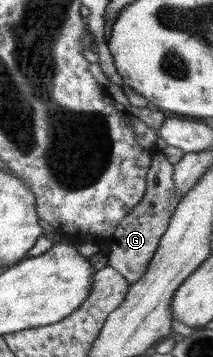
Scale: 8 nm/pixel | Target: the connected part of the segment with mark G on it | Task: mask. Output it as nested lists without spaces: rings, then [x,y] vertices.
[[[157,150],[152,157],[146,175],[146,193],[141,202],[117,225],[112,236],[111,245],[108,246],[108,265],[113,267],[130,284],[135,283],[143,274],[158,248],[160,238],[165,234],[171,216],[181,202],[181,194],[175,193],[174,165]]]

